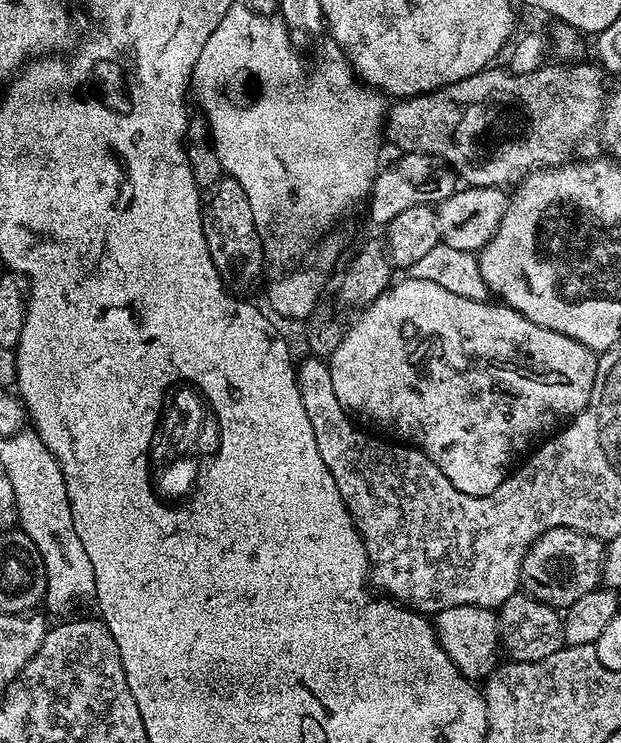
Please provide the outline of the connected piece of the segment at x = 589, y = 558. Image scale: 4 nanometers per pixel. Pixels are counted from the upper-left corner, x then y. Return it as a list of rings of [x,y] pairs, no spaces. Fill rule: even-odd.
[[[551,528],[528,545],[520,563],[520,583],[527,595],[563,610],[598,587],[603,561],[604,544],[596,537],[569,528]]]

